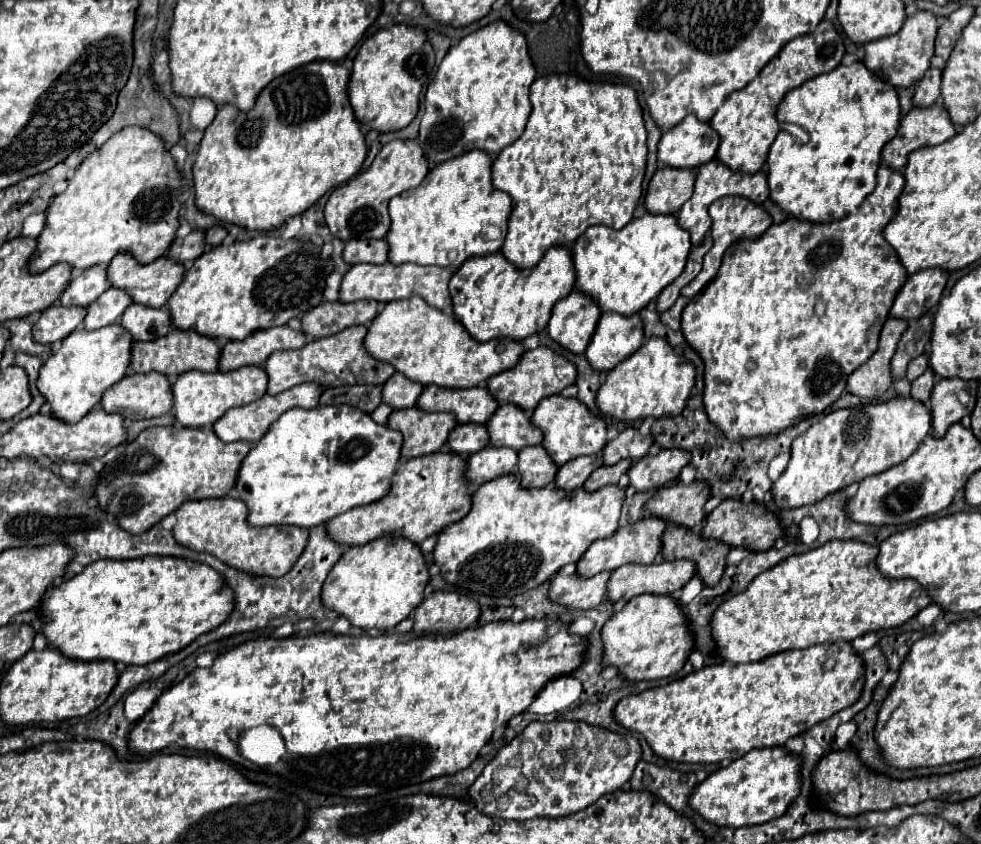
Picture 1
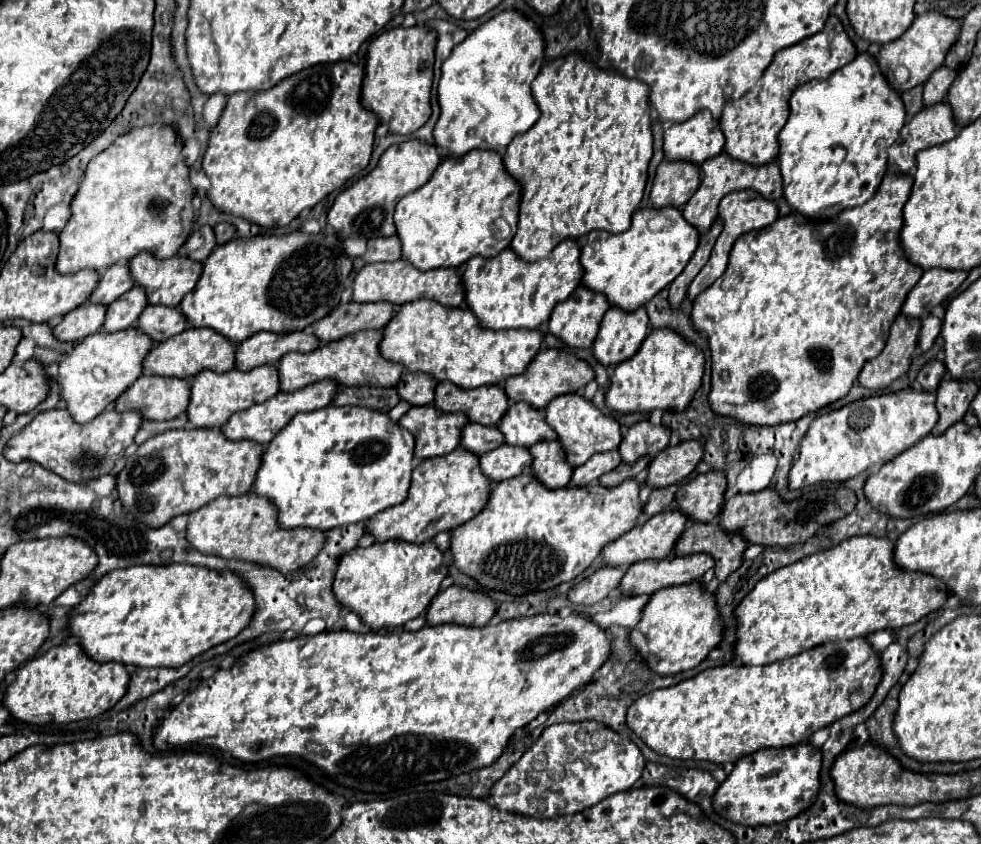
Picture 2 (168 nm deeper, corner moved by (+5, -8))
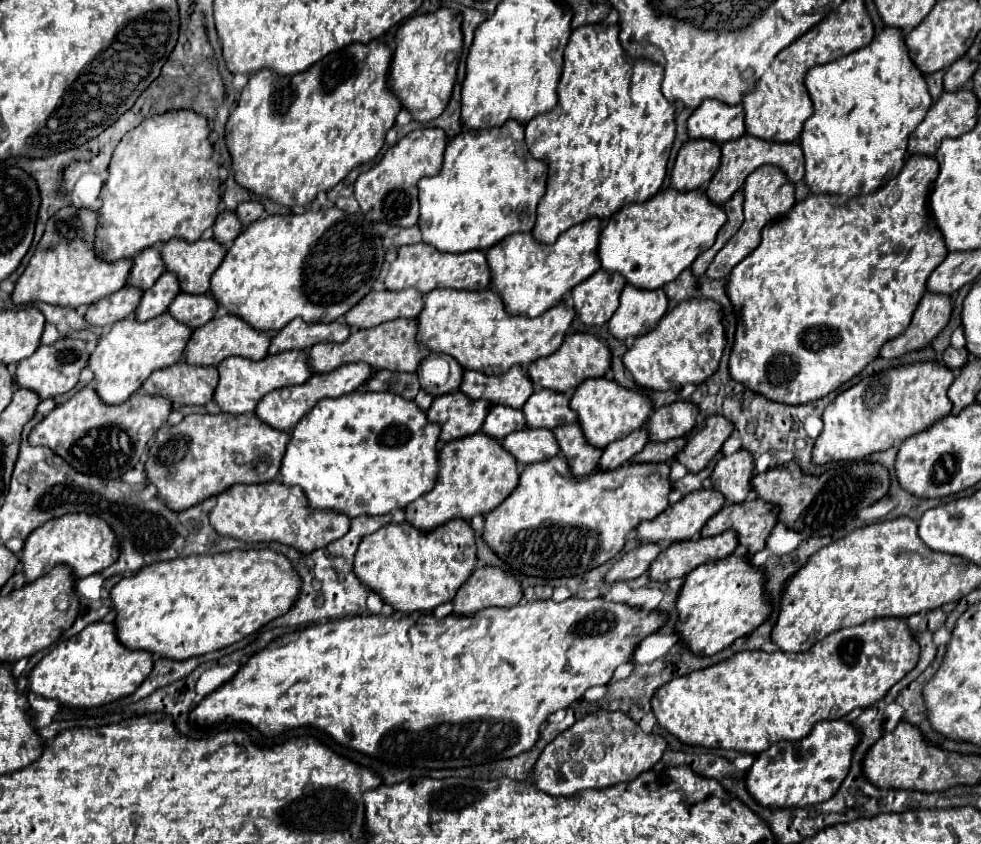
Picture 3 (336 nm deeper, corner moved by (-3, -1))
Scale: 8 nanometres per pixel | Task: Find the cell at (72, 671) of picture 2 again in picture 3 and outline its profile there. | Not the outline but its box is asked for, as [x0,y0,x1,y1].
[30,622,154,708]

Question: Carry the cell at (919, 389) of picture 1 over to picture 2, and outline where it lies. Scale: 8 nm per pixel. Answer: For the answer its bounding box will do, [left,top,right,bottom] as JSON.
[916,361,946,393]

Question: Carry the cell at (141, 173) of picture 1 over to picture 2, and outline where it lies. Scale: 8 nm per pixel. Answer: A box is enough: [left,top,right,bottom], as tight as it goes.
[56,125,194,273]

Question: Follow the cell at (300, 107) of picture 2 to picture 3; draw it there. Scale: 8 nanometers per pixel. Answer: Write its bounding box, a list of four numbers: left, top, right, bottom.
[226,40,402,208]

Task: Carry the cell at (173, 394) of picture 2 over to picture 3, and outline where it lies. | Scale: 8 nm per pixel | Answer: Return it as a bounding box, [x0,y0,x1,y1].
[142,362,218,404]

